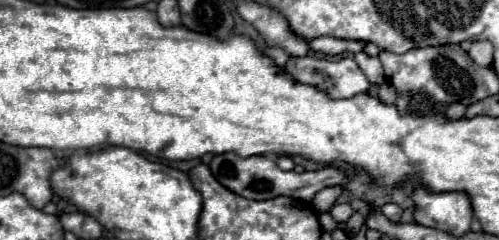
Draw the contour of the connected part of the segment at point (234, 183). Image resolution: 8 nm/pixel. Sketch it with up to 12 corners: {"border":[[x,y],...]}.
{"border":[[226,152],[210,162],[214,178],[250,200],[290,196],[312,202],[350,176],[326,166],[284,172],[270,156]]}

